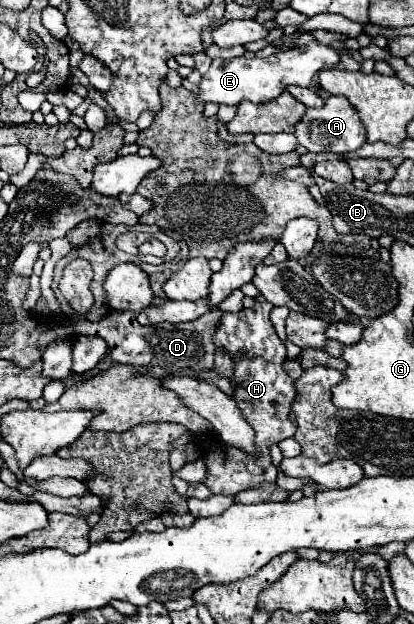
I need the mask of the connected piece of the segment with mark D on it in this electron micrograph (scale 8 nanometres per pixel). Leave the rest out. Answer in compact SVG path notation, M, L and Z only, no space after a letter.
M220 309L208 311L206 315L188 321L188 323L158 323L150 327L138 325L136 317L132 311L116 313L112 311L104 319L92 323L92 321L74 321L74 325L58 325L54 330L48 330L41 334L38 340L39 349L44 352L49 343L55 341L58 337L66 335L98 335L102 337L108 347L114 363L128 363L128 365L156 365L162 367L168 373L178 373L184 369L208 373L214 367L214 343L212 335L218 325L218 319L224 313Z

